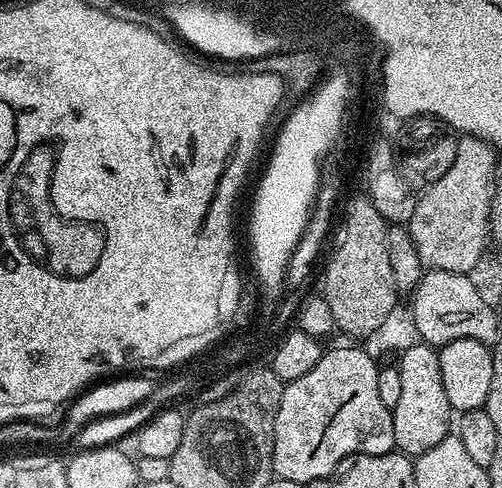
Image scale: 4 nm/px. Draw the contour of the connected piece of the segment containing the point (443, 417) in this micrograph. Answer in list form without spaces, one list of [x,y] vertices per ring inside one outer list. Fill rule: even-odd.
[[[417,343],[399,354],[398,368],[402,375],[402,392],[398,398],[398,407],[392,409],[394,439],[399,452],[415,459],[421,457],[430,447],[449,436],[454,425],[454,410],[446,399],[440,354],[431,345]]]

